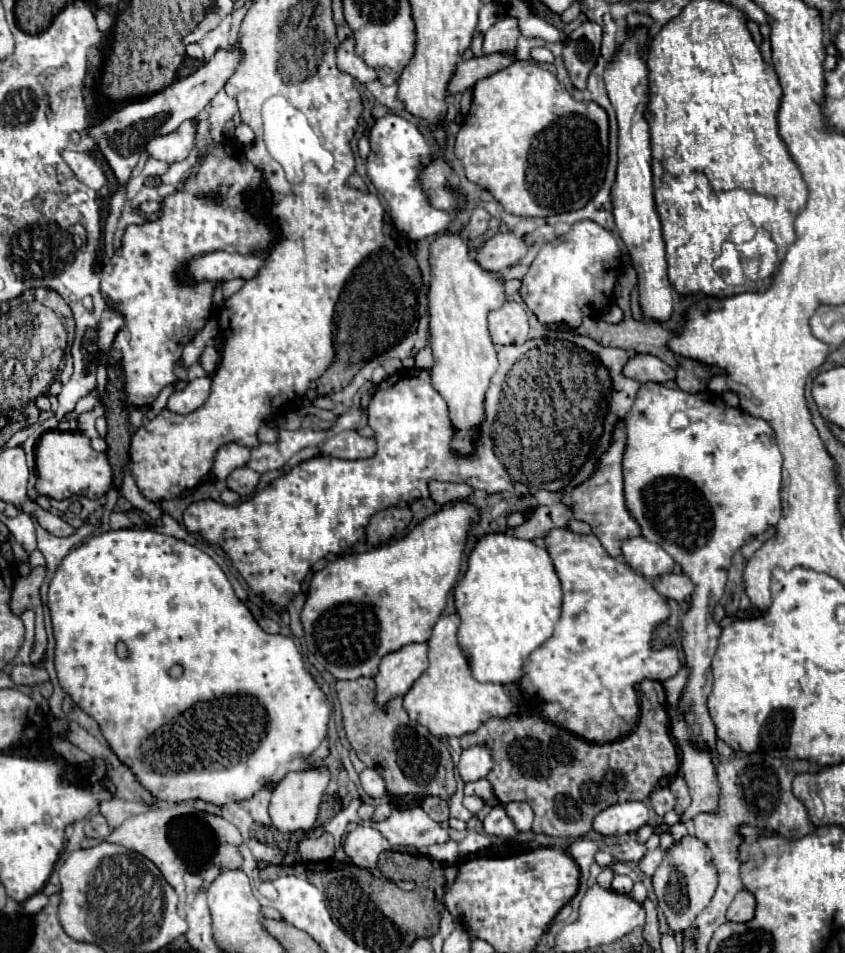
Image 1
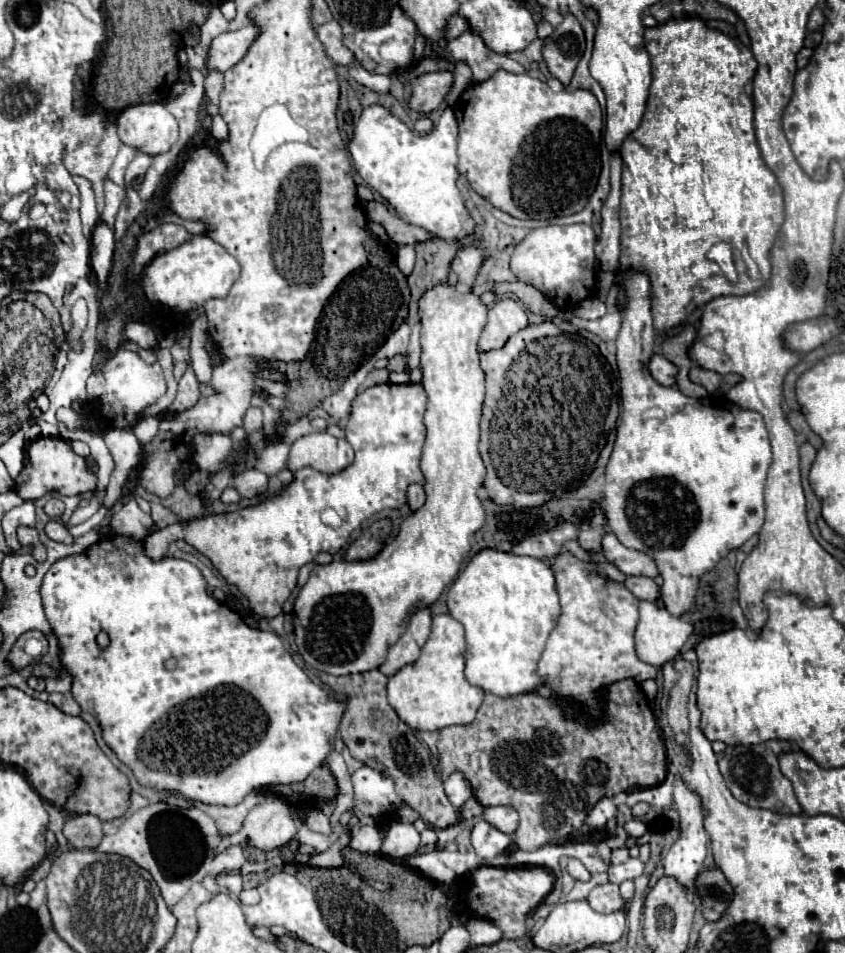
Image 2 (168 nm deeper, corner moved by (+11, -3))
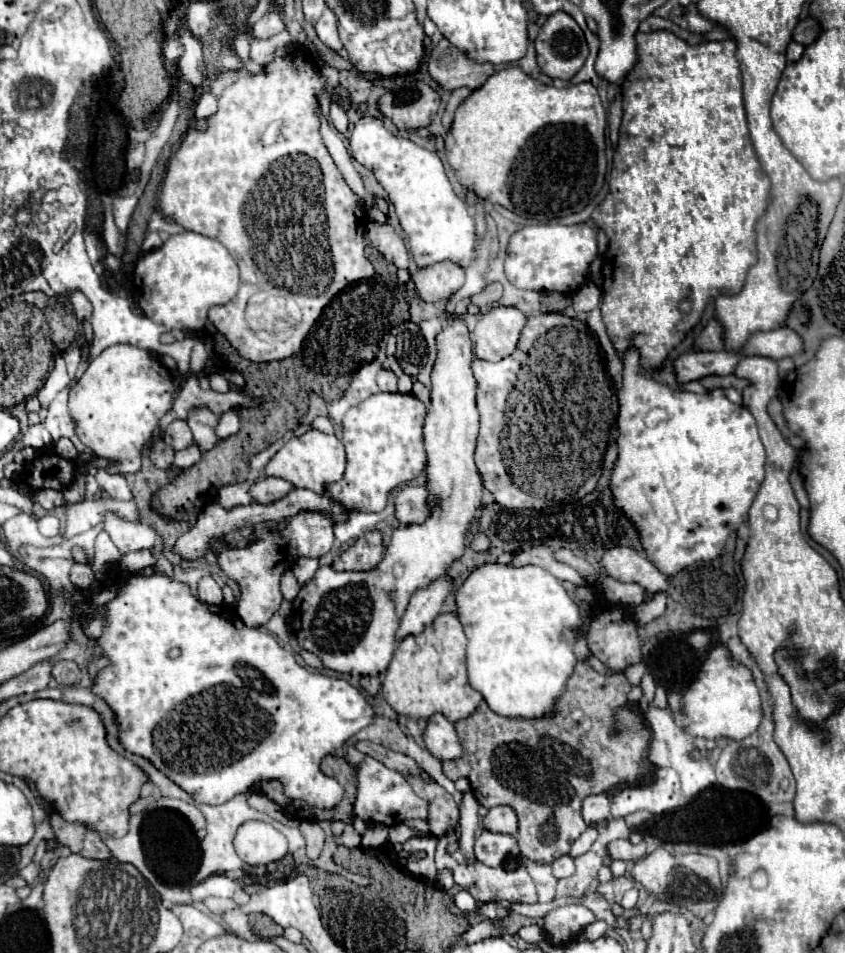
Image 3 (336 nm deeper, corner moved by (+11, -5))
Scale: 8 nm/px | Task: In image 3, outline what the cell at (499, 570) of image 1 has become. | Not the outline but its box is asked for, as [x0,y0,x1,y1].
[455,565,581,719]

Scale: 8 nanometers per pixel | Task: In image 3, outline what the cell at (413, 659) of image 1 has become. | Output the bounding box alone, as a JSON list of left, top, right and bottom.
[397,573,453,639]

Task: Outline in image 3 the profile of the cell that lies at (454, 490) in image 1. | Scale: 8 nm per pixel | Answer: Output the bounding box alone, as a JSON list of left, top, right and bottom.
[395,485,437,525]

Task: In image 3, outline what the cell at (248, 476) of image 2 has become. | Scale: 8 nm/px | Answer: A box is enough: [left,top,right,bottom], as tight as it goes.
[251,477,293,505]

